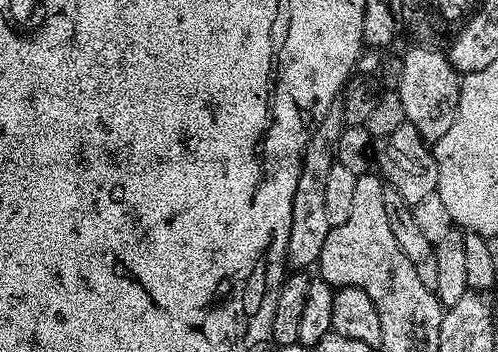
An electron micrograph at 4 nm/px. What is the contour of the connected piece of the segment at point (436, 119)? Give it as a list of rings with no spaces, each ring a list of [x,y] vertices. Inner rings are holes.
[[[435,46],[412,47],[400,63],[400,87],[398,94],[407,123],[414,125],[429,145],[446,134],[458,113],[461,74],[452,67],[447,54]],[[436,50],[436,51],[435,51]]]

